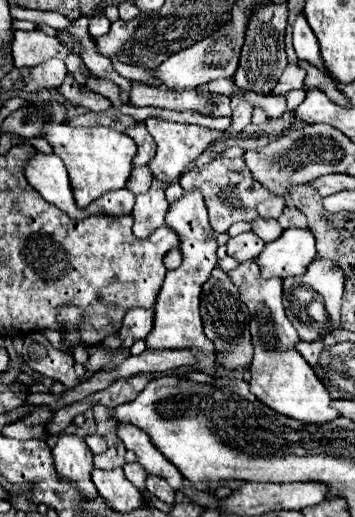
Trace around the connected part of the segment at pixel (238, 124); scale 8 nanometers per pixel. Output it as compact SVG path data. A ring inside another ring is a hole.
M237 88L231 96L231 108L233 108L233 124L231 128L227 130L225 136L231 136L231 134L237 134L241 132L249 122L251 122L251 112L253 112L253 106L245 100L245 94L247 90L243 88Z

